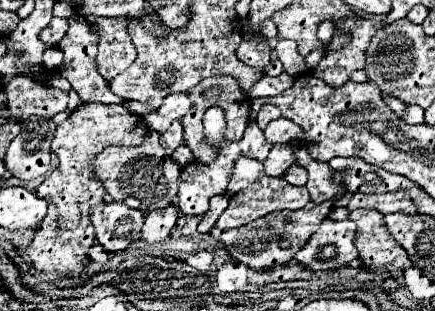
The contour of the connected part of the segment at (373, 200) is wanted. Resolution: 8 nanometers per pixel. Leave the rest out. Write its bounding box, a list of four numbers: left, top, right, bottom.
[348,191,418,213]

